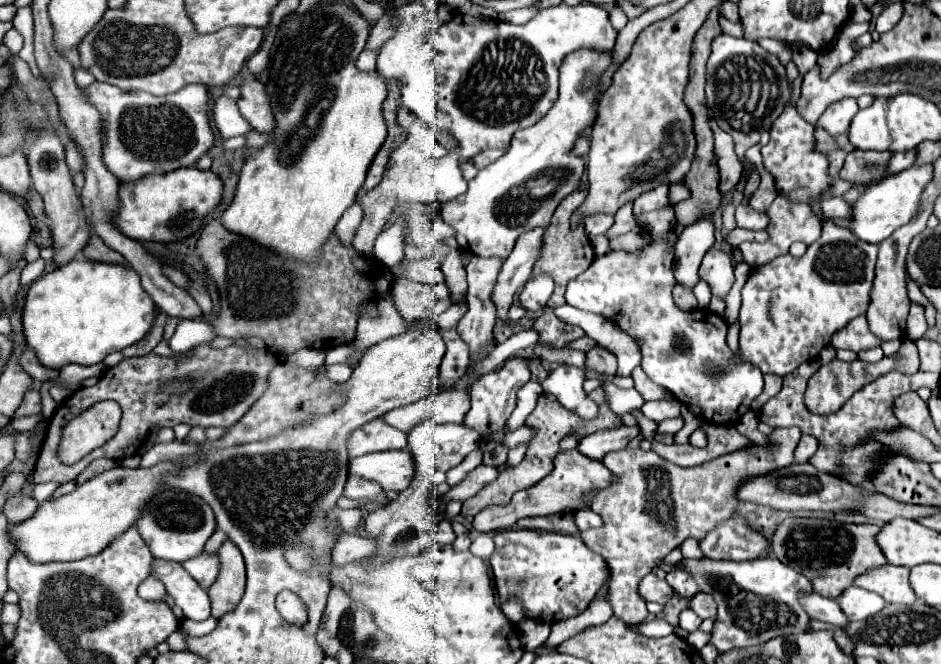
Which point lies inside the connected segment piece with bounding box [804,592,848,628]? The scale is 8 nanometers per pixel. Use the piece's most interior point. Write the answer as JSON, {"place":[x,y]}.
{"place":[820,608]}

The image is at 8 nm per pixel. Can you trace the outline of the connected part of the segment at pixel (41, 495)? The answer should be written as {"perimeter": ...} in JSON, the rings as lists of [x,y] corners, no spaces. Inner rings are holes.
{"perimeter":[[[52,482],[50,484],[36,484],[34,492],[32,492],[32,498],[38,500],[38,502],[44,502],[54,494],[54,490],[56,490],[56,484],[52,484]]]}

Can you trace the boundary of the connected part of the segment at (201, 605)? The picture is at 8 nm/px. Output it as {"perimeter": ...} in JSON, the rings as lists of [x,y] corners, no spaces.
{"perimeter":[[[152,560],[150,576],[160,580],[166,586],[166,592],[172,596],[174,604],[184,612],[190,620],[206,620],[210,618],[210,600],[208,594],[184,572],[178,562],[168,560]]]}

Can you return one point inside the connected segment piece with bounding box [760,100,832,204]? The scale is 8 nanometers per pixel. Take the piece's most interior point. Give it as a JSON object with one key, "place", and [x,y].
{"place":[800,171]}

